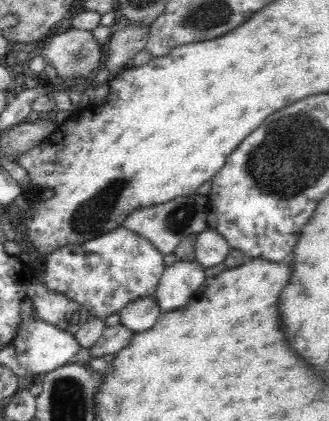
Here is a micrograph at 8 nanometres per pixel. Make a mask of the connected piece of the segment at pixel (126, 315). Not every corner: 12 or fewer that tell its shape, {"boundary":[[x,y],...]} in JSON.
{"boundary":[[154,296],[119,310],[120,323],[135,333],[149,330],[161,314]]}

